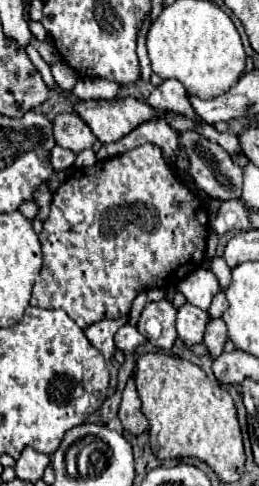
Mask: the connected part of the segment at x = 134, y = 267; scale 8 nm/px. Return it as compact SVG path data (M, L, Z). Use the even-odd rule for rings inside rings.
M142 144L134 150L128 150L124 154L114 156L110 160L96 162L90 168L74 170L60 184L60 188L54 192L52 206L50 206L50 216L44 222L44 230L40 234L44 264L42 264L42 270L36 276L30 306L62 308L62 310L68 312L68 316L80 328L86 328L86 326L90 326L98 320L104 320L104 318L114 318L114 320L122 318L130 312L130 306L140 292L152 290L152 288L164 288L166 290L170 286L178 286L180 280L184 280L190 272L194 272L194 268L200 268L202 260L204 260L204 252L206 252L206 240L208 240L208 208L204 206L204 198L200 194L196 194L196 190L192 190L184 180L178 180L178 172L174 172L174 168L170 168L170 164L166 164L166 158L162 156L162 148L158 148L156 144Z

